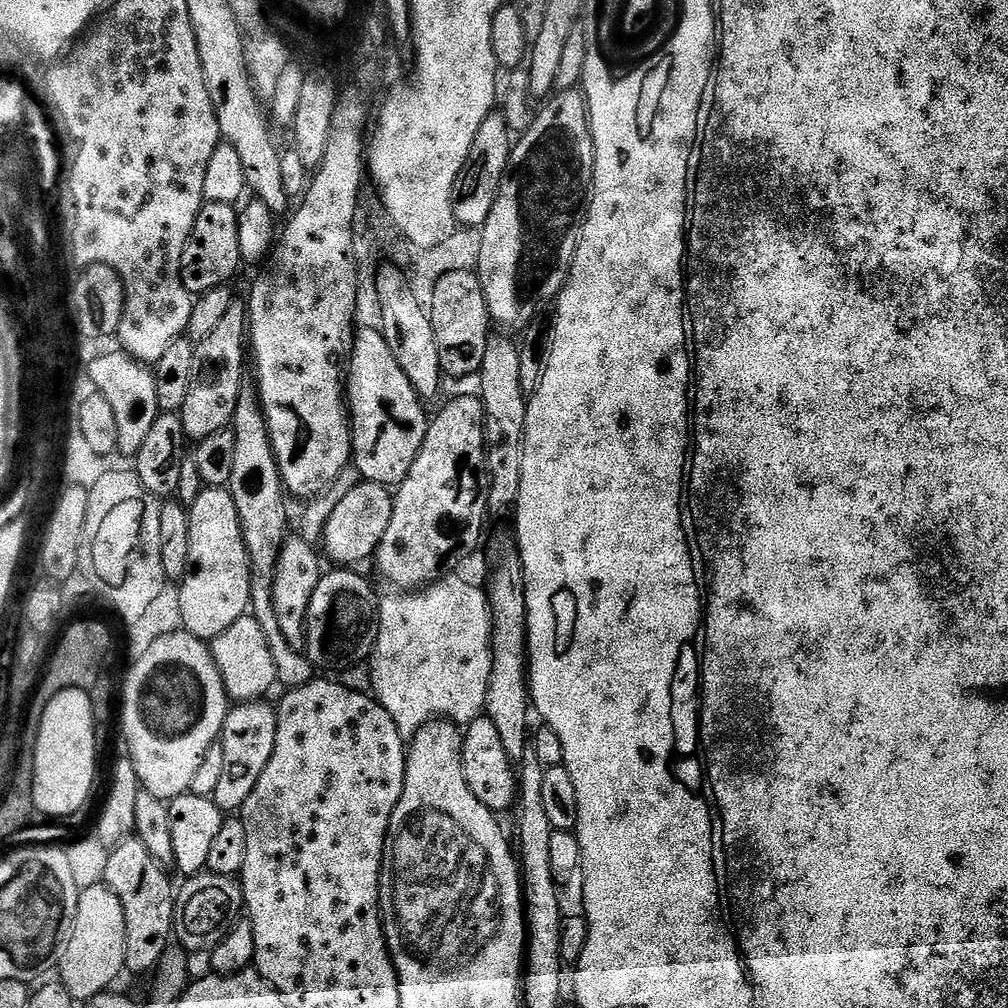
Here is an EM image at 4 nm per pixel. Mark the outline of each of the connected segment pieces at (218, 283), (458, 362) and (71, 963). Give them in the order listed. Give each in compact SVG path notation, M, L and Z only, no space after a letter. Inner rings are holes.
M214 202L205 203L204 209L194 222L194 230L190 230L190 238L186 242L186 250L182 254L182 282L186 290L193 294L209 292L215 288L223 288L228 279L242 268L238 246L239 215L231 204Z
M451 270L443 273L434 287L434 308L430 319L434 326L441 373L445 377L475 377L482 366L490 335L486 294L482 290L479 275L472 270Z
M103 882L92 884L81 891L78 898L78 910L72 923L68 940L58 957L59 983L66 986L72 999L87 1002L96 996L103 996L120 972L125 971L124 951L126 950L126 914L118 894L108 889Z

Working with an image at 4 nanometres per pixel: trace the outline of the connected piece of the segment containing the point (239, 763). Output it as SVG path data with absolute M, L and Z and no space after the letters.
M240 702L229 711L224 728L220 731L219 744L222 746L222 775L218 781L218 790L214 790L212 799L225 814L235 813L250 798L250 790L262 778L270 754L274 754L276 737L276 710L268 702Z

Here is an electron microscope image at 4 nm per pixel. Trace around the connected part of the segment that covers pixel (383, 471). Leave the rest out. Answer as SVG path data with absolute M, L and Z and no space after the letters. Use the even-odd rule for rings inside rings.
M375 327L364 328L355 333L350 363L346 368L346 407L352 425L352 459L360 471L359 479L370 484L398 486L410 474L410 466L414 466L414 458L418 458L418 450L422 450L422 442L426 438L429 417L424 416L421 397L417 396L410 378L398 366L398 358L390 354L390 346L386 346L383 332Z

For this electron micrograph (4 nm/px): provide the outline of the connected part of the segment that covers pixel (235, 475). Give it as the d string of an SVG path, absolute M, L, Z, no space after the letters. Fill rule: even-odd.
M245 382L240 388L238 406L236 407L236 413L232 416L230 431L234 434L234 471L230 473L230 482L227 489L234 498L234 506L240 515L240 529L244 535L244 544L248 548L248 560L252 563L250 612L251 615L256 617L258 626L262 626L262 634L266 634L266 646L270 646L270 658L274 658L277 681L281 685L285 684L283 687L288 690L300 688L303 684L308 684L314 679L313 666L303 651L290 646L288 639L282 634L282 630L278 626L278 618L274 614L274 606L272 605L274 574L278 566L280 551L284 549L285 539L289 535L288 508L284 505L286 489L284 483L280 481L280 471L274 458L264 412L260 409L260 397L257 396L255 387L251 383Z

